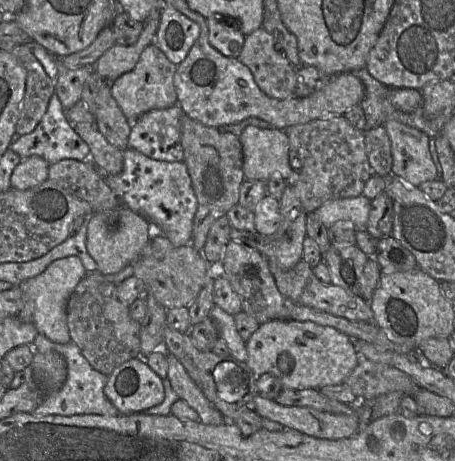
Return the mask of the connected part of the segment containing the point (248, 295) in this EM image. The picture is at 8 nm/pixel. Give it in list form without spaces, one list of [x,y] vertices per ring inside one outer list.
[[[230,240],[221,259],[224,275],[242,300],[242,311],[263,324],[272,320],[292,320],[290,313],[296,304],[278,290],[268,259],[258,250]]]

